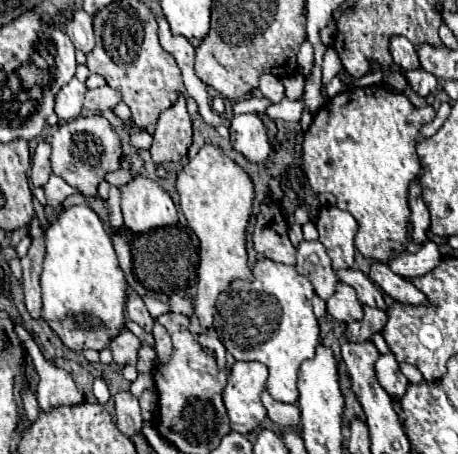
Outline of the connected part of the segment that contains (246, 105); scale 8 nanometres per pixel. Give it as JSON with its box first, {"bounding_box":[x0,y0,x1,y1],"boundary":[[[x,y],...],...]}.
{"bounding_box":[232,97,271,114],"boundary":[[[252,97],[250,99],[242,100],[237,102],[232,110],[233,114],[243,114],[243,113],[260,113],[265,112],[266,107],[271,105],[270,101],[265,97],[257,98]]]}

